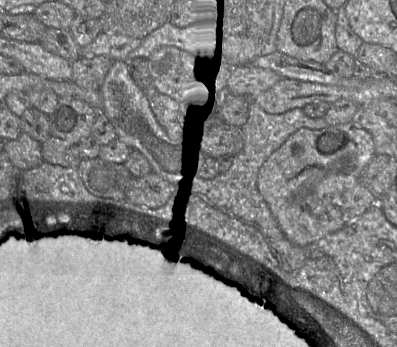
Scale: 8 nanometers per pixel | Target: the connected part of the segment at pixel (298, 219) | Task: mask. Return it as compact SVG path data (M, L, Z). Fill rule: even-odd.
M354 122L328 125L322 129L300 128L275 150L259 169L257 186L286 237L306 247L338 231L363 214L377 198L362 184L361 175L375 156L372 135Z

